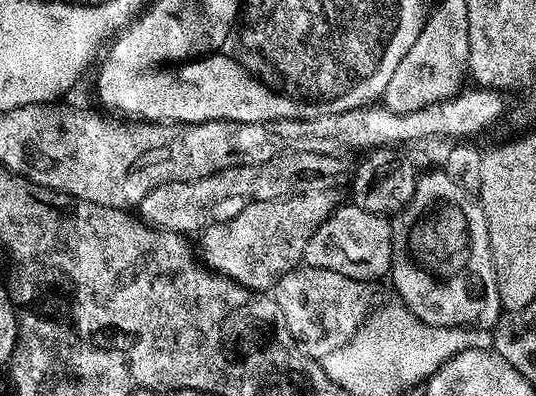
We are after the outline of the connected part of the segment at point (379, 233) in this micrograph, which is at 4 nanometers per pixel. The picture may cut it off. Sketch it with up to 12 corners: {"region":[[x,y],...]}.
{"region":[[341,205],[303,263],[343,277],[390,274],[392,222]]}

